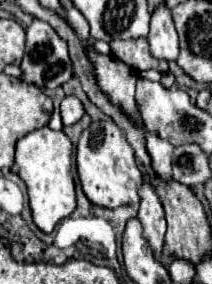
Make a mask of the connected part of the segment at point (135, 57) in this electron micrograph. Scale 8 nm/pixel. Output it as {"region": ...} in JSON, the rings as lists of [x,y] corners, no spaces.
{"region":[[[136,38],[136,40],[112,40],[110,42],[112,54],[122,60],[128,66],[140,66],[138,70],[144,72],[148,70],[146,66],[168,66],[166,60],[156,60],[150,50],[146,38]]]}

